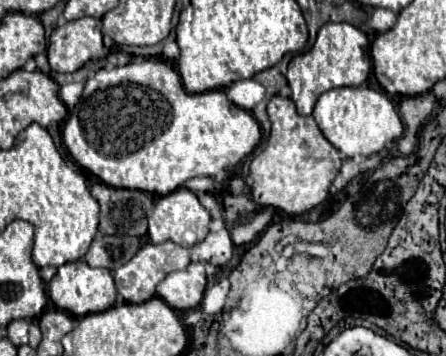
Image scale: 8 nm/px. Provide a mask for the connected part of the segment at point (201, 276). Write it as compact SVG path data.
M190 263L184 271L172 271L158 287L156 293L172 309L196 309L206 289L206 273L202 263Z

